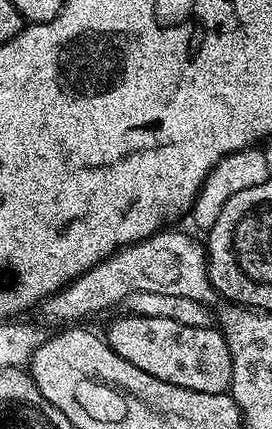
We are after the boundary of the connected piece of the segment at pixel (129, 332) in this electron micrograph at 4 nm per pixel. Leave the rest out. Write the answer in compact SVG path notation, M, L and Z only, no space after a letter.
M125 313L123 317L109 324L107 344L142 372L194 392L223 394L231 387L232 353L219 329L178 324L178 320L162 320L162 316Z

